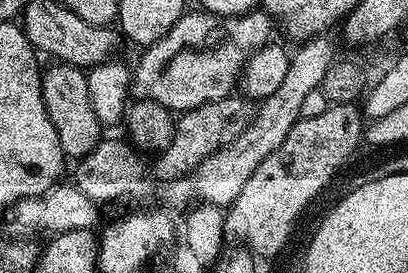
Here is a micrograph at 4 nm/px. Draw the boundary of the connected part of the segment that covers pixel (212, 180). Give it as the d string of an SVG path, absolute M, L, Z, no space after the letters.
M320 38L303 40L297 46L300 48L291 52L282 85L278 85L278 89L274 89L274 93L270 93L270 97L266 97L255 108L252 122L236 140L206 157L188 174L167 180L165 187L168 188L164 195L174 206L187 208L197 201L201 204L231 205L238 193L242 193L242 185L250 181L250 173L254 173L254 169L258 169L258 165L262 165L262 161L266 161L266 157L270 157L278 145L282 145L286 133L290 133L297 119L301 118L299 110L303 97L320 89L326 69L330 69L337 58L338 52L332 48L331 41Z

